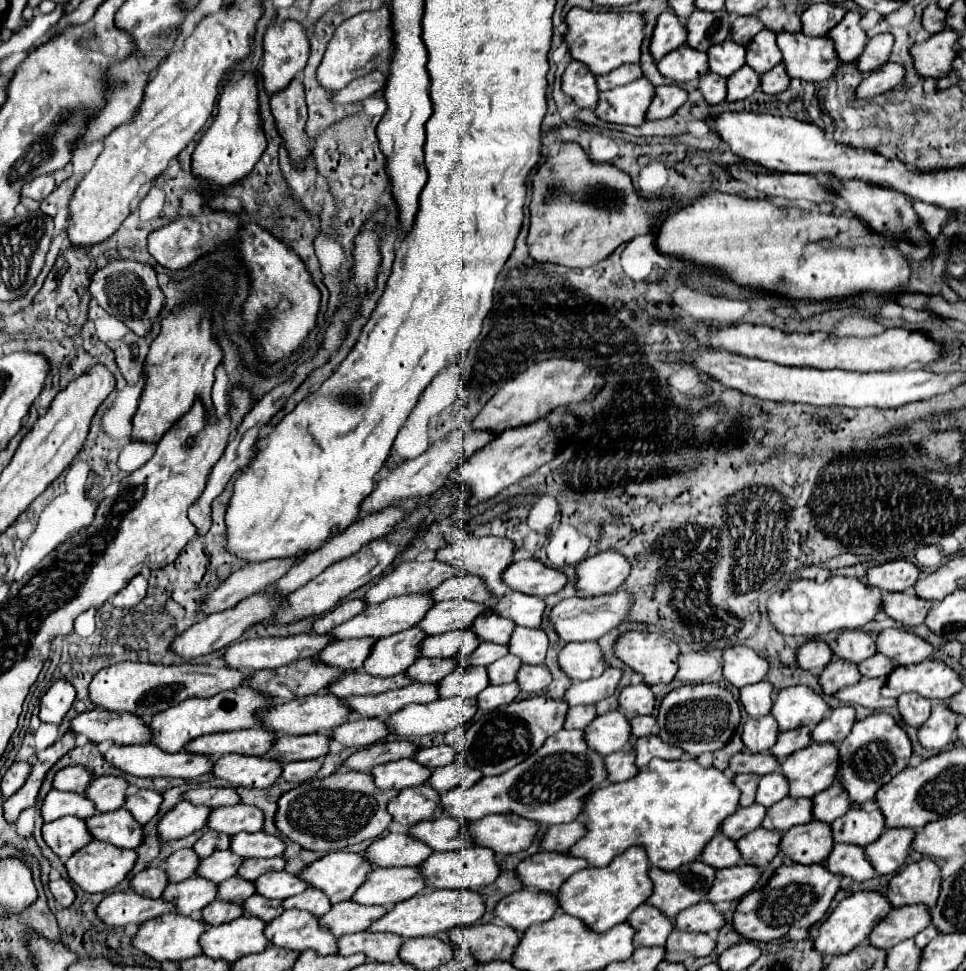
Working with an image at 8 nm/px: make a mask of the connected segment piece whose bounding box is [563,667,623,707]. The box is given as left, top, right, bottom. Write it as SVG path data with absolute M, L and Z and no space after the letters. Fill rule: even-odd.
M609 667L601 677L597 679L587 679L587 681L575 681L567 693L565 693L565 701L573 707L573 705L595 705L601 699L609 697L615 693L619 681L623 677L621 669Z

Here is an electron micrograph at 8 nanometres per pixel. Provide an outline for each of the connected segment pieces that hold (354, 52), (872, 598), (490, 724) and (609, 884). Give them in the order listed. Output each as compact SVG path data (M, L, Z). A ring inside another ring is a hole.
M383 7L377 11L365 11L359 13L345 23L341 23L333 35L333 39L327 45L325 57L317 69L317 79L321 85L325 85L331 91L347 87L353 79L359 79L373 69L377 69L381 63L389 61L395 51L395 41L393 41L393 17L391 9Z
M831 577L825 583L797 579L767 601L769 619L785 635L821 635L837 629L859 629L883 611L883 591L853 577Z
M533 695L489 711L465 731L465 747L459 753L459 759L469 767L481 769L483 775L501 775L533 755L547 737L561 731L567 711L569 705L563 699L553 699L547 695Z
M629 847L607 867L587 867L571 875L557 893L559 905L565 913L583 919L593 931L605 933L625 921L639 905L653 895L653 881L649 879L649 859L645 847Z

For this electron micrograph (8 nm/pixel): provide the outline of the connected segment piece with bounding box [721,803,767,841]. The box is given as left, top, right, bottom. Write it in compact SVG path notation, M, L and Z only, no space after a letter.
M753 803L749 807L739 807L733 815L729 815L729 819L725 819L725 823L721 825L721 831L731 837L731 839L741 839L743 835L751 833L753 829L761 827L761 821L765 817L767 809L759 803Z

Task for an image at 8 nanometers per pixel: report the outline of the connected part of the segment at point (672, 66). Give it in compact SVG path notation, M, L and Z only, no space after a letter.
M681 45L675 51L667 53L659 63L657 63L661 75L675 83L685 83L685 81L697 81L701 79L707 71L707 53L701 53L689 45Z

